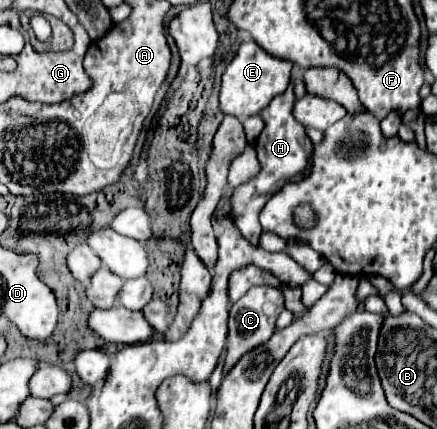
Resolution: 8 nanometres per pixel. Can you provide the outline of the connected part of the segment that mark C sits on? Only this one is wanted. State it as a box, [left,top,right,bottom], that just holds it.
[224,286,284,370]

